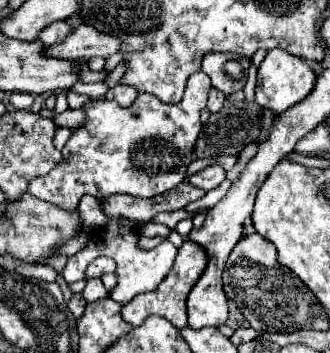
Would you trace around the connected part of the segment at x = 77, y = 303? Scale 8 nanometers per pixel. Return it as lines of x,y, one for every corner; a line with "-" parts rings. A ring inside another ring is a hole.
72,294
70,302
68,302
68,308
70,308
70,312
72,312
76,318
80,318
80,316
84,314
84,306
86,306
86,300
82,298
82,294

